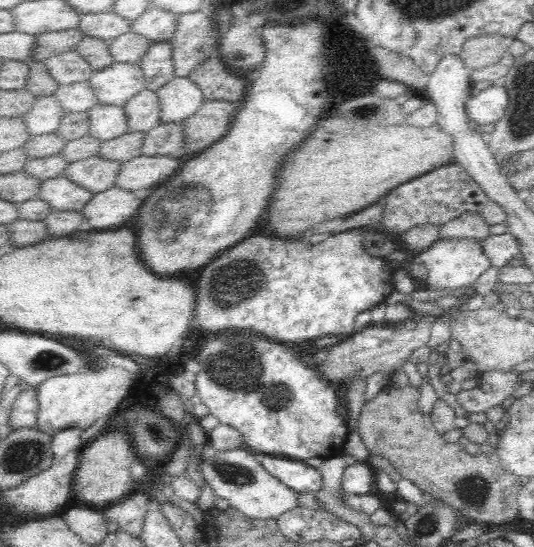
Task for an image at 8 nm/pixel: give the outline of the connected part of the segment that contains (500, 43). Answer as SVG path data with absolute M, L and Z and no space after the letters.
M486 35L466 41L459 57L470 71L480 71L496 65L509 51L512 38L500 35Z

